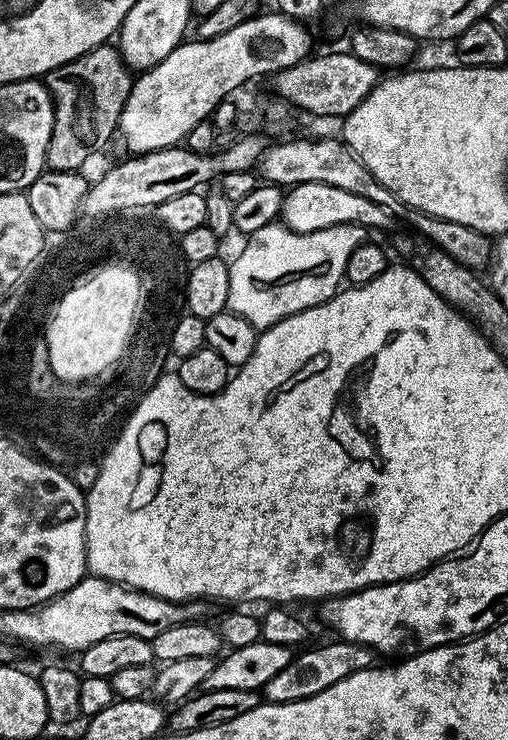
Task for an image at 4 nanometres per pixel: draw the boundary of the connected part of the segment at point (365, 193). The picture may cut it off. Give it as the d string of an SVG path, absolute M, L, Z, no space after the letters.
M326 138L324 140L290 140L274 146L269 145L258 165L258 172L263 181L280 188L296 187L302 182L322 182L324 185L337 186L340 190L349 191L350 194L361 195L367 201L382 206L393 219L404 221L409 229L434 242L440 249L445 250L460 265L472 271L481 271L489 265L492 257L491 239L483 232L478 232L461 223L450 222L448 219L438 219L436 216L427 215L425 212L412 207L386 190L377 179L370 174L365 164L352 153L341 139Z

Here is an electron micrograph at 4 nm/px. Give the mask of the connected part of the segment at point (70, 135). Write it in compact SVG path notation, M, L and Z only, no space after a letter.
M100 44L94 50L58 66L46 77L52 96L54 130L50 134L47 167L53 172L83 169L88 155L117 135L120 115L132 89L133 73L120 57L119 47Z

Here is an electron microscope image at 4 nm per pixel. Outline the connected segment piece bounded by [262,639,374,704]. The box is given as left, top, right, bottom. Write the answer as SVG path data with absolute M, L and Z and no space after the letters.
M337 639L336 644L324 644L321 648L312 648L309 652L293 655L290 666L285 666L279 674L274 674L262 690L262 696L270 704L289 704L302 698L314 698L322 690L330 690L334 682L350 678L350 674L373 667L374 653L371 648L361 644L352 644L348 640Z

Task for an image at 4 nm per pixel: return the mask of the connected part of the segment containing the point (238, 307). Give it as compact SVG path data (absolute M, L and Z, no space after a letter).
M276 222L262 226L262 230L243 241L244 249L228 265L228 308L258 330L274 326L282 318L290 318L302 310L310 310L336 295L350 254L365 240L365 229L358 224L330 226L310 234L291 232Z

